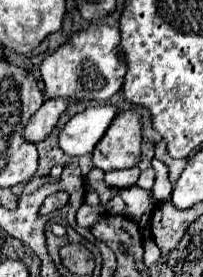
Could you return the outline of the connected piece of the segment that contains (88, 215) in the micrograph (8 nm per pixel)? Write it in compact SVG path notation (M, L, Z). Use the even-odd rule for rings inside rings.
M83 204L83 206L79 208L79 212L77 212L77 222L79 222L81 226L89 228L89 226L93 224L93 220L95 220L95 218L99 218L101 214L103 214L103 208L101 208L101 206L99 206L99 208L95 208L95 206Z

